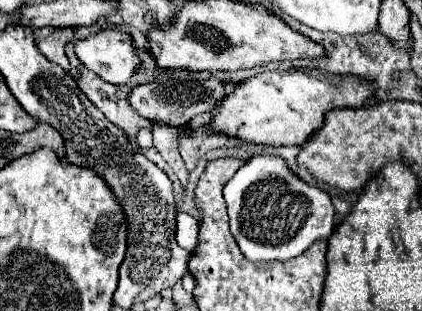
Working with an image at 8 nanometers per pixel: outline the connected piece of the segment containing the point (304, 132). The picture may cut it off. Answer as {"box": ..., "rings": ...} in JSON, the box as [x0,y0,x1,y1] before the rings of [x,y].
{"box":[210,70,376,146],"rings":[[[268,70],[262,72],[228,94],[216,106],[210,128],[228,136],[272,146],[306,144],[314,132],[324,124],[326,112],[344,106],[364,106],[372,100],[376,86],[356,76],[316,76],[306,70]]]}

